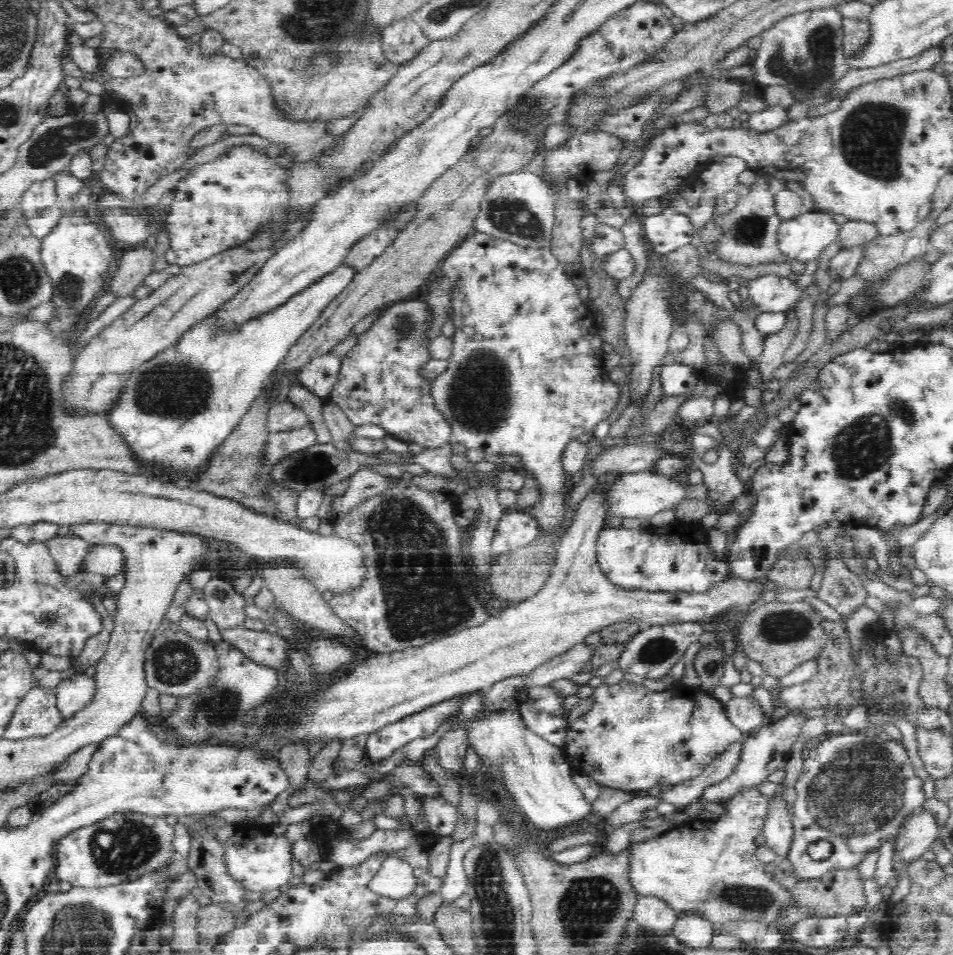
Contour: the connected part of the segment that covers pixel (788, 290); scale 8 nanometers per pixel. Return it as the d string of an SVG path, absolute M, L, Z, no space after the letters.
M762 274L758 278L748 281L749 300L757 305L753 316L758 312L785 312L789 308L793 308L794 304L799 300L802 289L795 286L795 282L788 279L781 279Z

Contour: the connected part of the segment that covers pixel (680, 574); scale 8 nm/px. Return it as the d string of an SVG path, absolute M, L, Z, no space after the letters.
M691 517L690 520L676 518L669 524L660 527L654 525L642 528L624 528L624 526L606 526L600 531L597 540L597 564L602 573L610 579L610 582L626 589L644 589L657 592L703 592L710 588L710 584L728 577L729 570L726 561L718 560L714 555L714 548L710 548L710 531L706 532L706 524L702 520Z

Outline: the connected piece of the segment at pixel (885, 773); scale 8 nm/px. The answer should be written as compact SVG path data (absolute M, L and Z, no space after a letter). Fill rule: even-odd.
M857 730L854 733L846 731L836 734L834 738L816 740L815 747L803 762L803 773L795 783L797 799L791 817L793 843L787 858L796 876L806 880L818 878L831 870L858 867L868 851L878 848L896 835L908 810L924 802L924 782L918 777L914 762L910 760L902 742L893 740L892 736L886 733L866 735ZM817 840L832 843L833 853L828 860L814 861L806 854L808 846Z

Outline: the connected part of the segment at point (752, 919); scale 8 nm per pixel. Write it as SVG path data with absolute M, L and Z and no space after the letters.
M757 786L740 788L724 802L724 812L708 829L696 829L691 826L675 826L671 830L653 838L631 844L633 848L632 879L638 895L660 896L679 914L696 912L704 915L716 924L724 923L762 923L775 926L778 918L792 906L803 907L800 897L794 890L778 882L766 871L764 863L756 859L756 849L762 838L765 820L771 813L771 797L762 794Z

